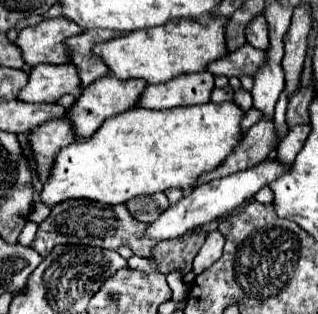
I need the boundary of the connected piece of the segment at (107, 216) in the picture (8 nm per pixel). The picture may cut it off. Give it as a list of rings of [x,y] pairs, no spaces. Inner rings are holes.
[[[75,199],[75,201],[63,201],[51,209],[49,217],[39,225],[37,237],[31,247],[45,257],[55,245],[91,245],[101,249],[117,249],[119,245],[127,245],[131,247],[135,255],[147,257],[155,241],[141,239],[139,235],[143,229],[145,229],[145,223],[133,219],[125,205],[109,207],[109,205],[99,205],[87,199]]]

